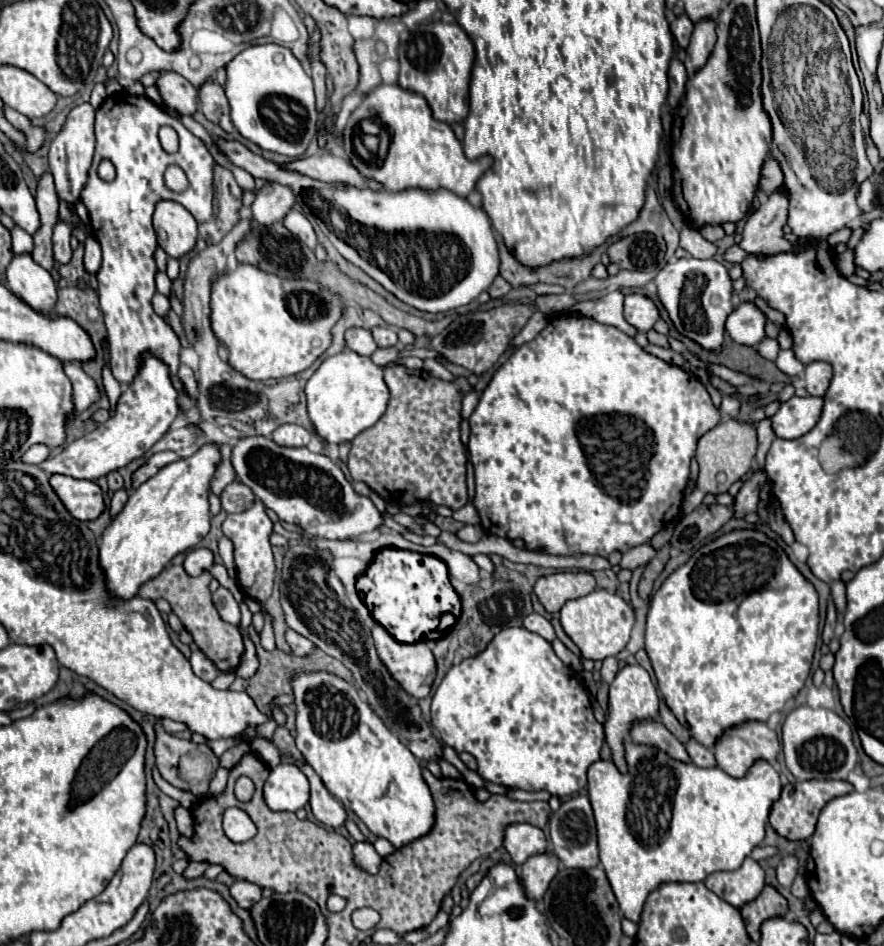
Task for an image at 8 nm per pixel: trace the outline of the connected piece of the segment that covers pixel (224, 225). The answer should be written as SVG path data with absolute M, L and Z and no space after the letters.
M220 165L214 167L214 189L216 189L218 209L210 221L198 225L200 237L210 245L220 243L224 235L232 231L232 227L240 219L240 209L242 209L242 189L236 185L234 175Z

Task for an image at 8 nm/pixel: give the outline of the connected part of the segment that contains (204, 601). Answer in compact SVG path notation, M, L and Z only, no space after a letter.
M172 565L166 567L154 581L148 581L140 589L140 597L144 599L158 599L164 597L170 605L172 611L180 617L188 633L194 637L194 643L200 647L200 651L222 671L234 671L240 665L240 659L244 655L244 641L236 625L224 621L218 613L218 609L212 603L212 593L208 589L210 585L210 573L202 573L198 577L190 577L182 565Z

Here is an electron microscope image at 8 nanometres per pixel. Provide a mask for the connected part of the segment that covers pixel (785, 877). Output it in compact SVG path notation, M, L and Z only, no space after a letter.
M784 855L780 865L776 867L776 877L778 877L778 883L782 887L790 887L794 877L796 877L796 871L798 871L798 861L794 855Z

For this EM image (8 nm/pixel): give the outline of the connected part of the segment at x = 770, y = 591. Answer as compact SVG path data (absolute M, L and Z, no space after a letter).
M732 531L732 533L718 537L716 541L708 543L708 545L700 547L690 557L690 561L686 565L678 567L662 583L662 587L656 591L656 595L650 603L650 611L648 611L648 619L646 619L646 653L652 661L654 675L658 679L658 689L664 695L664 701L670 707L670 711L676 715L676 719L686 729L690 729L692 739L696 739L704 747L714 747L720 741L720 737L732 727L738 727L746 721L766 721L772 713L782 711L784 705L792 697L796 697L796 691L800 691L804 687L804 681L810 675L816 641L818 641L818 595L816 595L816 589L800 575L800 571L790 563L786 553L760 531Z

